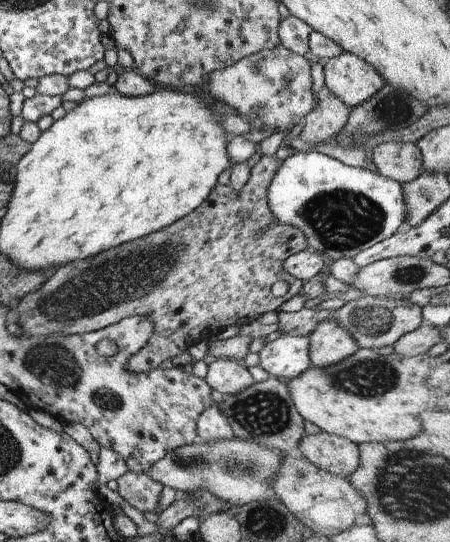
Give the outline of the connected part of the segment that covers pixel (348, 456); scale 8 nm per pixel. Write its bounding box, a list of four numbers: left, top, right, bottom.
[298,432,360,479]

